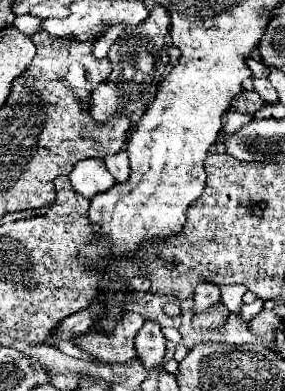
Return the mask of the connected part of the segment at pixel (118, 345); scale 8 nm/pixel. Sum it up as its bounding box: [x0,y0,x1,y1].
[77,311,143,363]

